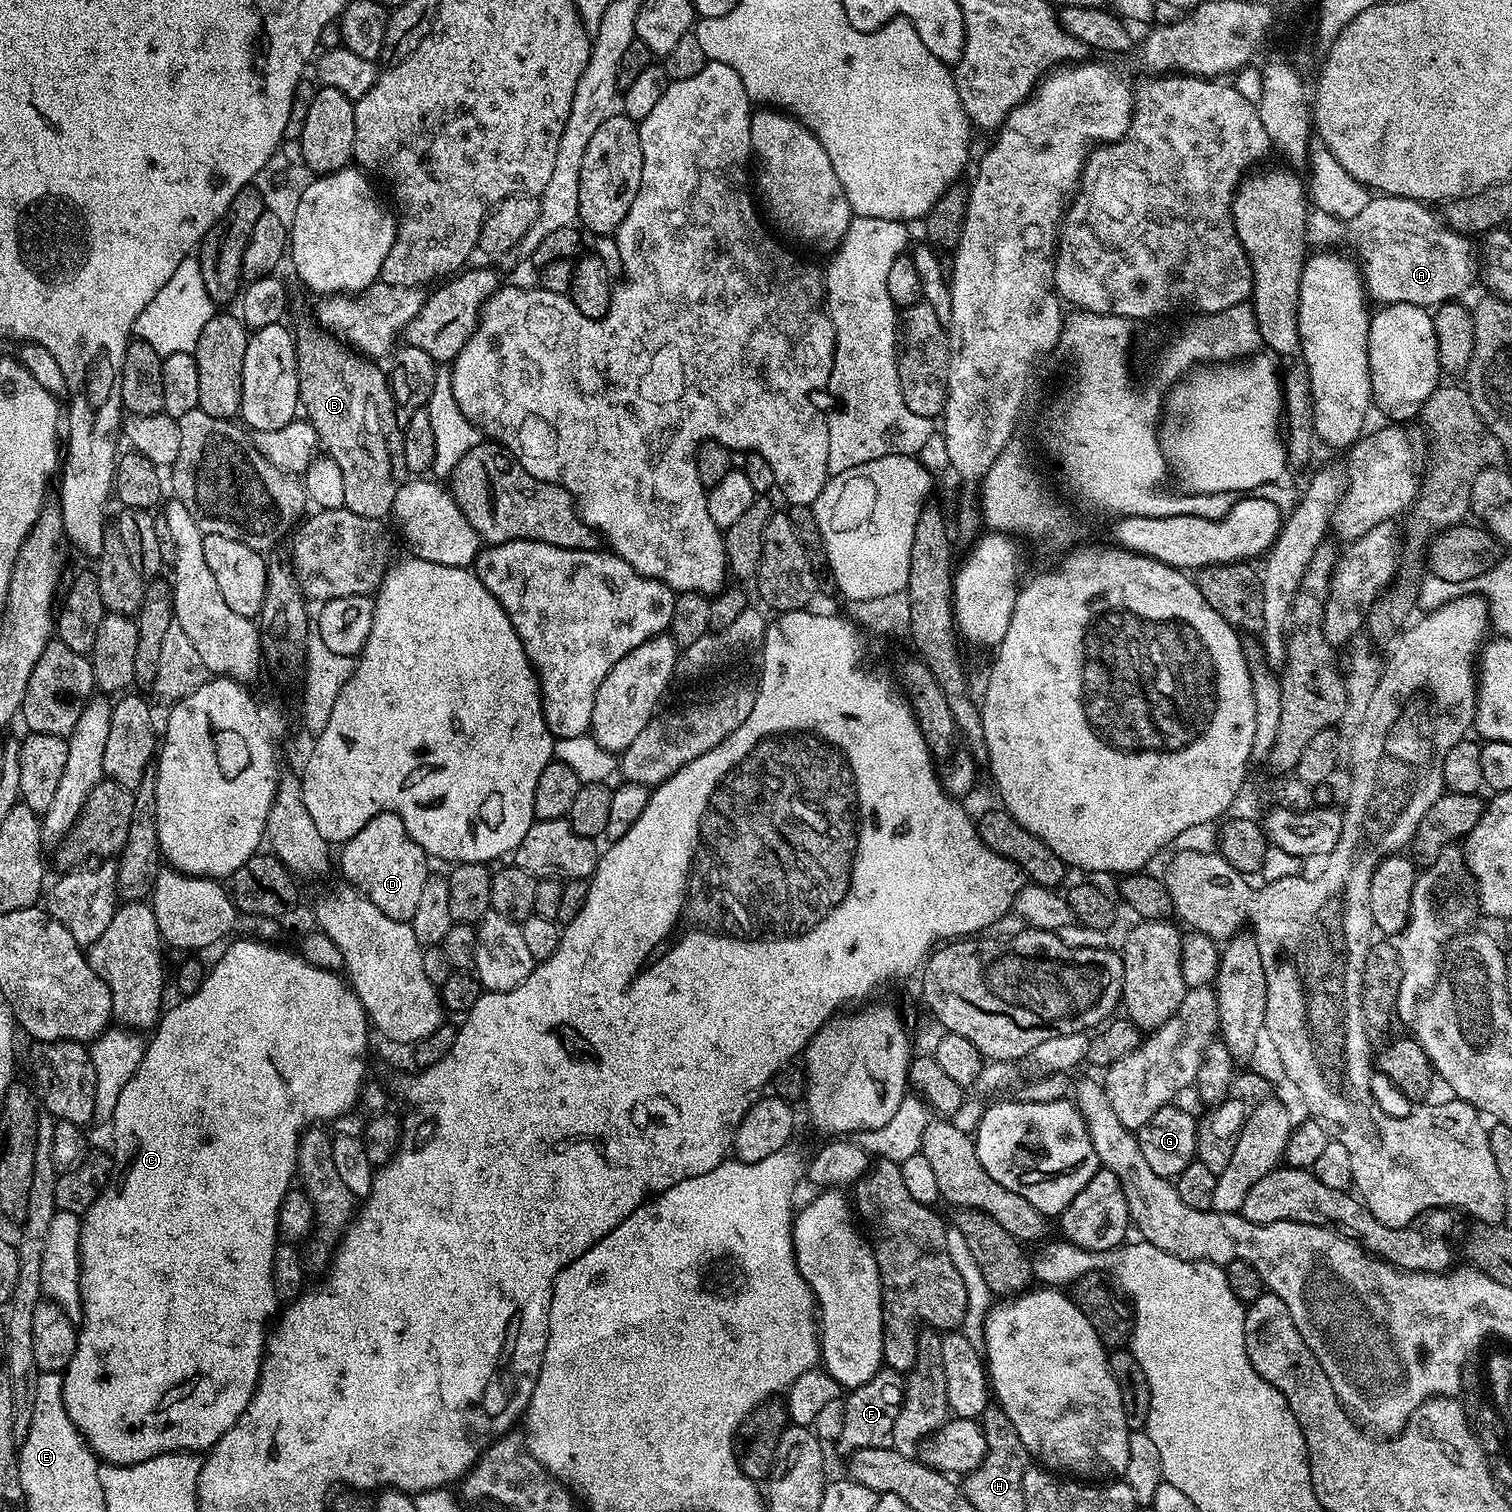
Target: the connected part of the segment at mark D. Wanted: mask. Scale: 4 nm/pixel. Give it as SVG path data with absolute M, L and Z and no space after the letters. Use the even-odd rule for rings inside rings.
M383 812L370 818L370 822L366 822L366 826L358 830L358 834L354 834L354 838L346 841L341 852L344 853L338 856L338 868L344 871L343 879L355 884L365 896L370 898L370 902L374 902L374 906L378 906L378 910L382 910L382 914L395 920L411 922L422 894L422 886L430 875L430 869L428 869L430 857L422 850L422 846L418 846L418 842L408 837L402 818L398 818L398 814L393 812Z

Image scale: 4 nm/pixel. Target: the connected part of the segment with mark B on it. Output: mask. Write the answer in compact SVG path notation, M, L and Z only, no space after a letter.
M297 327L294 332L296 369L300 375L300 403L303 411L308 411L306 419L314 426L317 437L322 441L323 451L342 470L344 507L364 518L384 520L391 513L398 490L410 476L403 454L402 420L396 417L398 409L396 401L392 399L392 385L385 369L384 372L380 369L379 363L361 358L339 339L325 334L319 327L316 328Z

